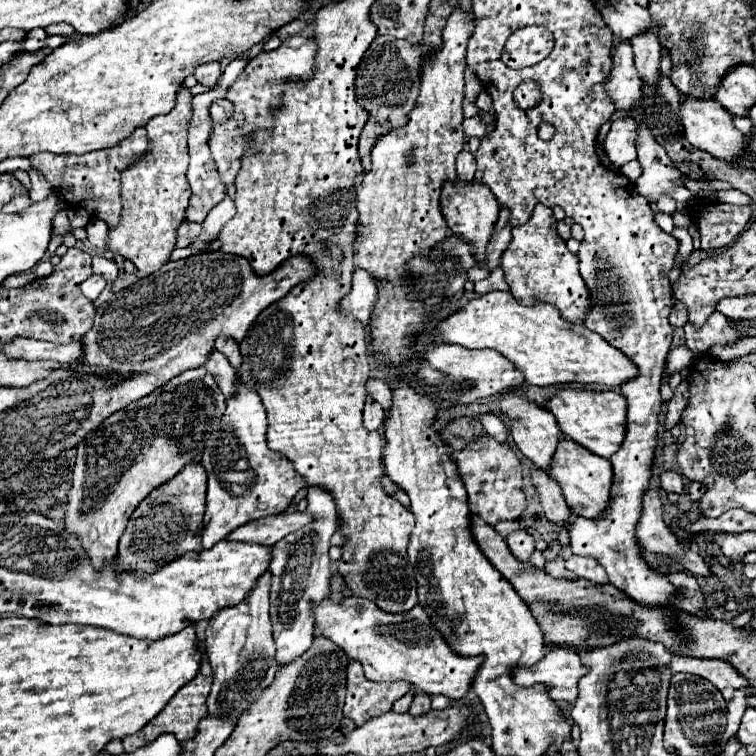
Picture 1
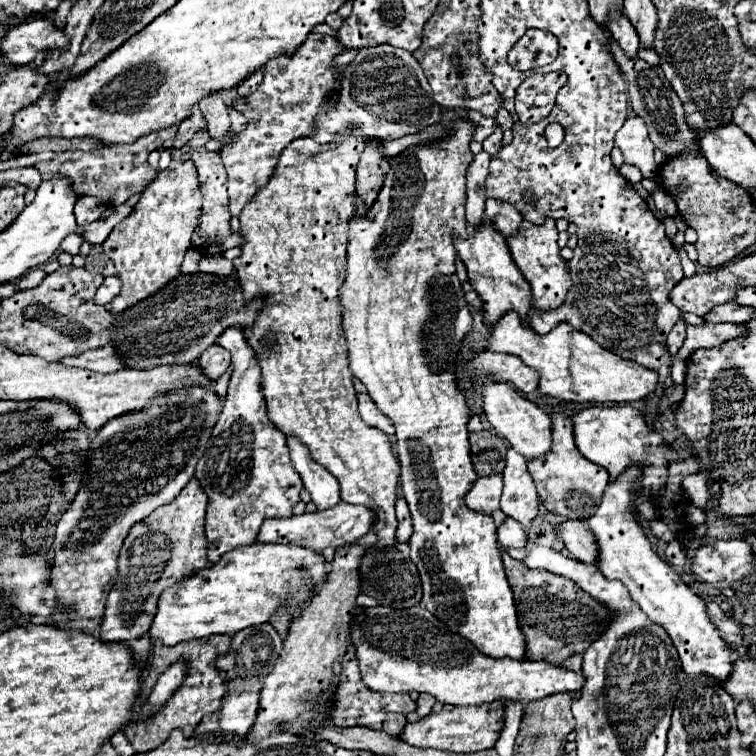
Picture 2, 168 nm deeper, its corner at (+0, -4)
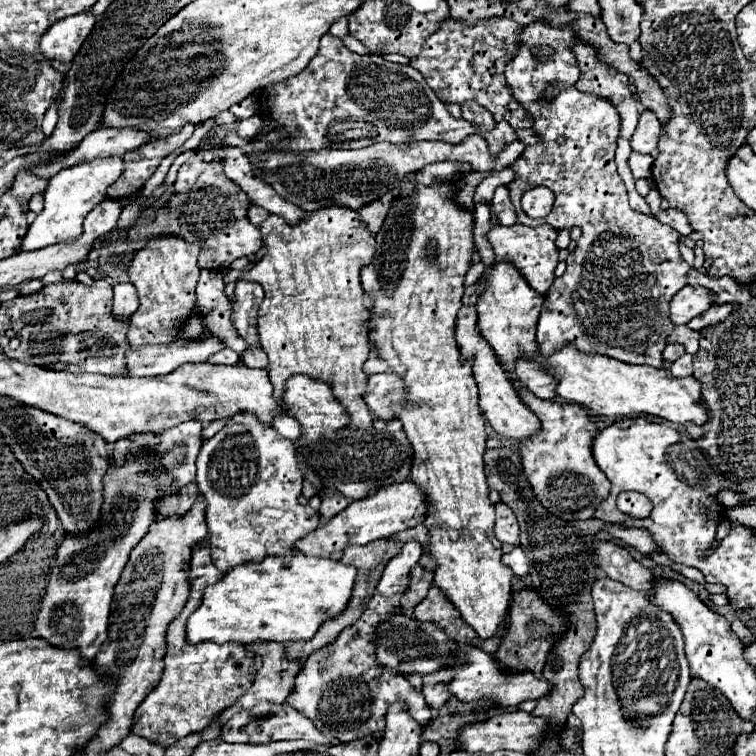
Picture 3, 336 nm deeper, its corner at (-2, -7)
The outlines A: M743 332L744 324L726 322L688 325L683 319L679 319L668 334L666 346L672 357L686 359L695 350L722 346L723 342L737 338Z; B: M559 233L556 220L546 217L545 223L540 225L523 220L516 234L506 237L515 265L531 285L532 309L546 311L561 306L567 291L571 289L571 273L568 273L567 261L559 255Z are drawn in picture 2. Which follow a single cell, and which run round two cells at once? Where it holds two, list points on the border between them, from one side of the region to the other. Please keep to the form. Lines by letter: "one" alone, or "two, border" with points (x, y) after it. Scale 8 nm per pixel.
A: two, border (687, 324), (683, 342), (676, 355)
B: one

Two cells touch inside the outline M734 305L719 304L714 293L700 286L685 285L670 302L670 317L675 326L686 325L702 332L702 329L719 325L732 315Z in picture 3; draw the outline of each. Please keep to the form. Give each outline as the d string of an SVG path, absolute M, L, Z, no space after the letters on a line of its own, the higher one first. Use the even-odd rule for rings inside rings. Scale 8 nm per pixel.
M685 285L670 302L670 317L675 326L686 325L690 319L705 313L716 303L714 293L700 286Z
M718 302L710 305L709 309L705 313L700 313L697 317L693 317L687 322L687 327L702 332L702 329L707 329L707 327L713 327L719 325L719 323L726 321L729 316L732 315L734 310L734 305L727 303L719 304Z

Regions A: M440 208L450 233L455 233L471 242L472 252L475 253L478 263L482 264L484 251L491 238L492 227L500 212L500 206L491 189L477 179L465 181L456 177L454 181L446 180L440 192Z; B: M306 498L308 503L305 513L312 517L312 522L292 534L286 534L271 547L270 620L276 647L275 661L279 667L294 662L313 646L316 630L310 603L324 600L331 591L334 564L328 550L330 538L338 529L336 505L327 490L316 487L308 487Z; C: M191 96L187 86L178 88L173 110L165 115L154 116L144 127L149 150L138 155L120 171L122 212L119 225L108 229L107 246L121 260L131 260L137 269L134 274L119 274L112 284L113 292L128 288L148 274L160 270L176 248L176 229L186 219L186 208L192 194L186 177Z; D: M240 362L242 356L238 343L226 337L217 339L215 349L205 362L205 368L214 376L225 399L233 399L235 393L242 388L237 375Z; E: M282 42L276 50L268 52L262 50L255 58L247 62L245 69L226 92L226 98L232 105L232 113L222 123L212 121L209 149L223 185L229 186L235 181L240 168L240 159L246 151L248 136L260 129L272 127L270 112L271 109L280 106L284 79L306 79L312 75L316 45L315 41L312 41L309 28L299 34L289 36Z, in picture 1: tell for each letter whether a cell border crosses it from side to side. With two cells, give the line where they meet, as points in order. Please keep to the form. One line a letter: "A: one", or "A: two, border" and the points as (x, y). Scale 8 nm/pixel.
A: one
B: one
C: one
D: two, border (215, 349), (222, 353), (228, 363), (236, 370)
E: one

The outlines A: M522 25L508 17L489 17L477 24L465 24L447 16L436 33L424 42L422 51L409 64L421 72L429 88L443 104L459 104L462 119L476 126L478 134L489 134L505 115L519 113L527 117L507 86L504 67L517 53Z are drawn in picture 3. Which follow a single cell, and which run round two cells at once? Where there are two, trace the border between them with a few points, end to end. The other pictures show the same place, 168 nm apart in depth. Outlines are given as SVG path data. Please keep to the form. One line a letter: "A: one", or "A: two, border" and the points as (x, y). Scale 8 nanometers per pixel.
A: two, border (459, 105), (463, 101), (473, 100), (480, 104), (496, 121)

